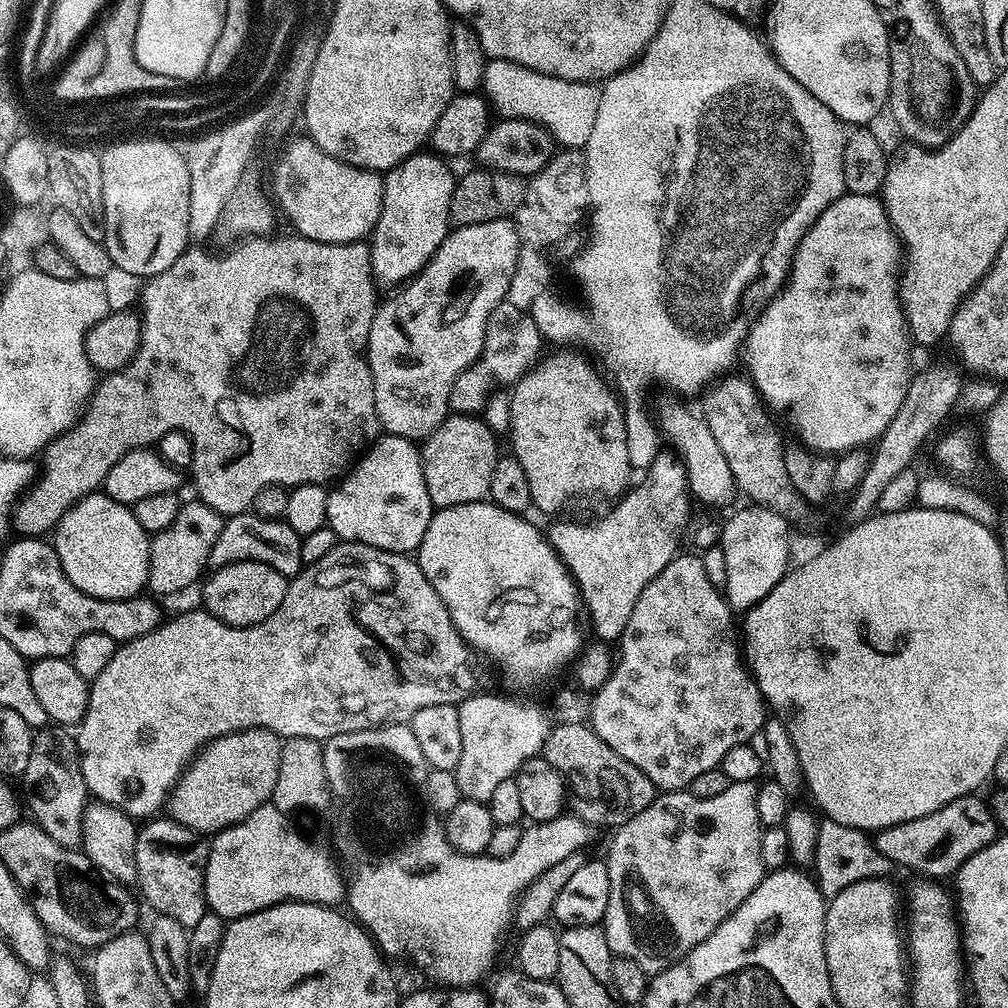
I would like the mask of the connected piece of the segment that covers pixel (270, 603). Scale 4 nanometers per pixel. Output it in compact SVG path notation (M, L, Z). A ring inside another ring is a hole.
M262 562L228 564L224 568L215 569L211 575L203 581L203 607L211 616L230 626L245 628L266 622L266 618L270 618L270 614L274 614L274 610L282 606L282 598L286 598L288 580L278 570Z

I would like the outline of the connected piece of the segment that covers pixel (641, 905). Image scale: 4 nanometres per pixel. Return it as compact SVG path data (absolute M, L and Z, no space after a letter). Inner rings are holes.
M729 783L728 788L726 790L722 790L722 794L718 794L714 798L702 798L701 800L699 800L699 798L690 790L681 790L679 792L660 792L656 799L650 802L650 806L646 806L646 810L642 810L642 814L634 814L634 818L630 818L630 822L621 824L619 828L615 829L615 831L611 833L612 845L608 848L608 856L606 855L608 873L610 874L610 902L606 906L606 914L602 921L602 931L613 957L621 956L622 958L630 958L630 962L638 962L638 966L642 966L642 970L649 974L665 972L671 964L678 963L681 958L690 954L690 950L694 950L706 938L710 938L710 934L714 934L714 930L718 930L718 926L722 926L722 922L726 922L726 918L730 918L730 914L734 914L734 910L738 910L738 906L742 906L742 902L746 902L746 898L750 898L750 894L762 883L766 875L766 869L762 862L762 846L760 845L762 825L758 818L756 789L757 785L755 783ZM682 816L684 816L686 824L688 824L688 816L690 816L690 822L700 820L704 826L708 826L708 824L710 824L710 830L714 828L714 854L706 854L706 858L700 858L700 860L698 860L698 862L694 862L694 864L692 864L692 862L680 862L680 860L672 858L672 854L652 854L652 850L650 850L652 846L648 846L648 844L654 840L654 838L652 838L652 834L656 834L656 832L658 832L658 834L662 832L662 836L664 836L664 832L666 832L666 834L670 834L670 830L674 828L674 824L684 822L684 820L682 820ZM628 864L630 864L632 868L636 868L636 870L644 870L644 872L648 874L648 882L650 882L650 886L654 886L654 888L652 888L652 892L654 892L656 900L618 900L618 890L620 890L620 888L618 888L618 882L620 882L620 880L618 880L616 876L618 876L618 874L622 874L626 868L630 868Z

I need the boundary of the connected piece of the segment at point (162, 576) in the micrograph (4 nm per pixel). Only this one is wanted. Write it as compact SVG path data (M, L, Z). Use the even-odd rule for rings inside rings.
M192 498L189 504L188 501L181 503L178 518L174 518L174 522L170 522L170 526L166 526L166 530L155 533L151 537L147 591L156 598L176 596L179 592L186 591L196 579L199 581L208 568L210 550L214 550L214 542L218 542L218 534L222 534L224 521L225 517L221 516L219 512L215 512L210 506L206 506L199 498Z

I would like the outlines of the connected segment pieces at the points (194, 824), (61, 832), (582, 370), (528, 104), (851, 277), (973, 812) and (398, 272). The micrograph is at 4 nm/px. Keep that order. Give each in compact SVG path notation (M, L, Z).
M265 728L231 732L213 740L180 777L170 797L171 819L201 834L232 828L272 799L281 737Z
M40 730L33 735L30 762L24 771L22 783L28 787L28 806L32 810L31 819L35 821L46 834L50 834L50 838L54 842L58 842L58 846L76 850L81 847L84 839L84 810L89 803L90 793L80 773L80 757L76 750L75 739L73 739L69 733L67 736L67 734L64 733L67 731L64 730L52 730L56 732L48 731L49 730Z
M560 350L557 356L545 355L539 366L523 377L510 392L512 405L510 406L510 437L512 436L511 455L516 457L518 462L522 462L522 470L526 474L526 483L530 485L530 498L532 508L540 512L560 512L571 500L584 500L587 496L612 496L619 498L628 491L633 483L632 475L634 469L630 462L630 454L626 450L626 422L624 421L624 410L617 393L612 392L604 385L604 380L583 360L580 356L568 352L572 350Z
M489 59L484 71L483 93L488 102L504 118L517 116L523 120L533 120L552 134L557 145L565 149L587 148L594 122L598 122L598 102L601 89L592 82L563 80L557 76L547 76L524 68L514 62Z
M845 194L833 202L830 206L826 206L826 210L822 210L822 214L813 224L806 230L806 234L800 239L800 244L796 248L796 252L792 256L792 267L788 270L788 279L783 288L764 305L762 311L757 315L756 319L752 321L751 327L748 329L742 343L742 364L748 367L746 371L747 379L756 389L759 399L773 413L788 412L788 420L796 427L796 432L800 435L800 440L805 449L812 454L832 454L828 452L836 452L835 454L843 454L850 452L854 448L864 448L865 446L875 445L879 440L880 435L886 430L886 426L890 426L890 422L894 422L894 418L898 414L898 410L902 406L902 402L906 398L906 390L908 389L908 381L910 379L910 371L908 372L908 344L910 345L910 337L908 335L908 325L904 323L904 311L900 308L900 294L898 291L898 273L902 267L902 245L895 232L892 231L892 223L888 220L888 211L885 210L883 203L876 196L854 196Z
M973 794L954 798L954 802L934 810L934 814L881 828L875 833L874 845L897 869L909 868L924 876L955 877L956 871L966 861L978 854L978 850L990 846L998 835L998 825L991 807L985 801L983 804L978 797Z
M421 150L383 173L382 214L370 233L372 270L377 281L384 283L385 280L396 286L411 280L424 269L426 262L430 262L438 246L442 246L447 238L450 231L450 198L457 182L448 164L445 157Z

